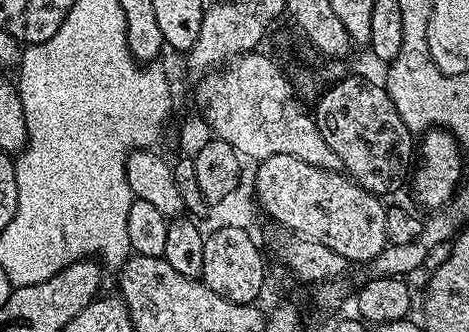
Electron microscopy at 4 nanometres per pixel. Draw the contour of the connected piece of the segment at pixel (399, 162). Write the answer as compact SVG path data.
M344 78L337 86L332 86L319 95L314 106L314 117L322 132L322 140L334 148L334 156L338 156L341 167L352 181L357 182L364 190L377 196L385 196L396 190L404 181L409 181L410 171L414 166L413 131L398 116L398 108L394 108L394 100L390 100L387 89L368 78Z

